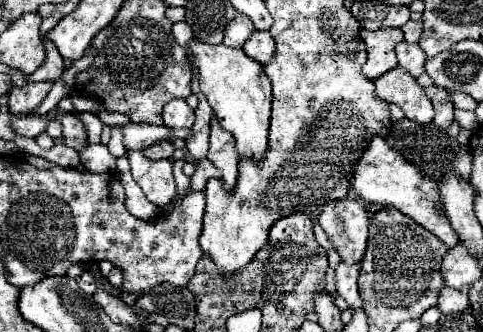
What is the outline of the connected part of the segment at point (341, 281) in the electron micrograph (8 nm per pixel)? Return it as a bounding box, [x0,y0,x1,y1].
[336,262,362,310]

